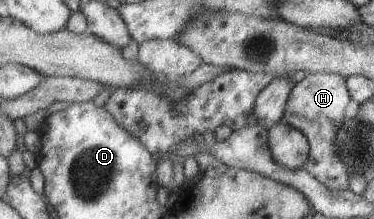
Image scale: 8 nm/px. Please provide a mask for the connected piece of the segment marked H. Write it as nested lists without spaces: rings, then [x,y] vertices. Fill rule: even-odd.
[[[328,72],[307,73],[307,77],[297,83],[291,91],[282,120],[291,127],[296,127],[306,135],[310,145],[310,154],[303,168],[307,169],[319,183],[331,190],[345,191],[350,187],[346,165],[337,155],[335,137],[339,127],[347,121],[345,107],[351,101],[346,79]]]

